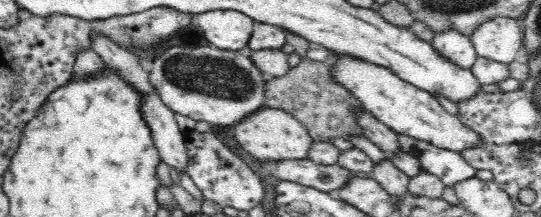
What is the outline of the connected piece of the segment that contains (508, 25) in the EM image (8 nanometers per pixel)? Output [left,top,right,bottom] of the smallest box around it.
[470,17,523,64]

